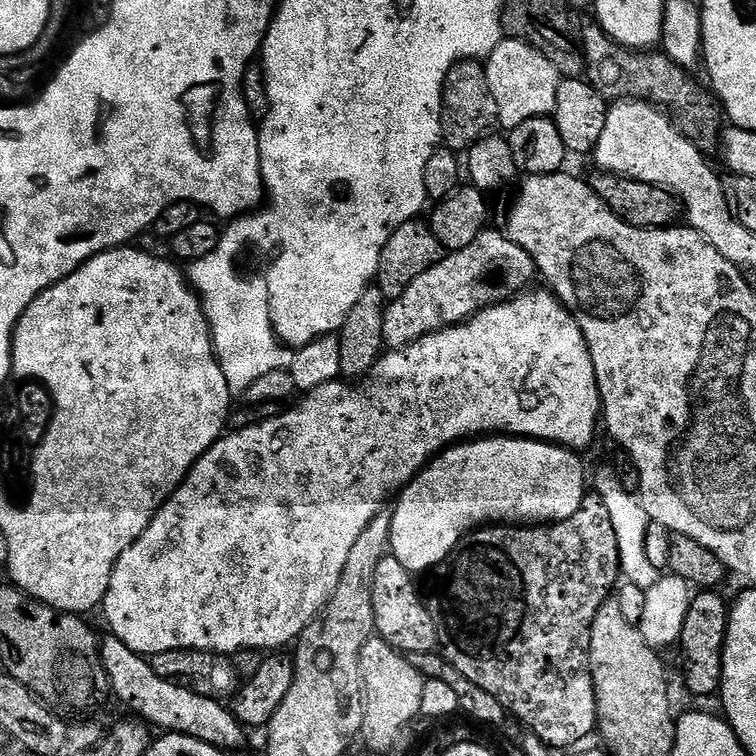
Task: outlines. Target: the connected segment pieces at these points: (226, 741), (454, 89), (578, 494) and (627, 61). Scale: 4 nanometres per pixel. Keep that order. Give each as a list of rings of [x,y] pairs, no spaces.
[[[106,634],[101,637],[100,657],[107,672],[109,687],[116,697],[135,717],[155,726],[168,734],[197,738],[225,752],[231,752],[243,746],[243,725],[236,720],[231,709],[219,700],[205,698],[188,687],[166,681],[154,673],[151,661],[136,653],[116,636]]]
[[[462,60],[455,64],[444,79],[444,97],[440,111],[442,140],[453,152],[460,154],[472,148],[482,137],[489,135],[491,124],[495,125],[496,103],[490,94],[488,73],[478,60]]]
[[[503,434],[473,438],[445,448],[399,493],[396,508],[391,509],[391,555],[396,556],[408,572],[419,574],[439,566],[456,548],[456,543],[473,530],[485,526],[547,526],[570,518],[582,506],[586,495],[584,464],[576,456],[579,455],[573,449],[561,448],[559,444]]]
[[[589,23],[588,29],[582,32],[582,47],[584,49],[584,62],[586,65],[586,79],[605,100],[619,102],[629,98],[634,100],[646,100],[663,110],[672,125],[680,131],[685,138],[697,146],[704,144],[715,145],[722,132],[722,109],[713,93],[707,87],[699,88],[692,81],[693,73],[689,69],[678,66],[673,57],[660,50],[633,50],[623,48],[616,44],[600,29],[599,24]]]

